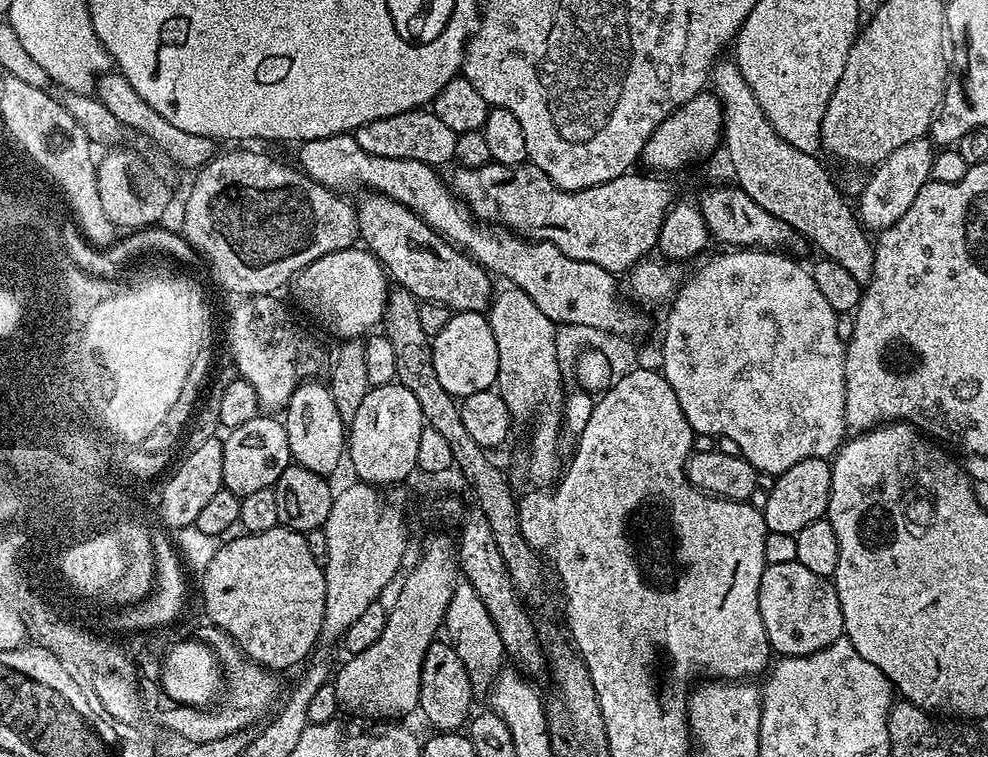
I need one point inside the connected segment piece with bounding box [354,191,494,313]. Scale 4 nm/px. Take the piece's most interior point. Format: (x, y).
(430, 267)

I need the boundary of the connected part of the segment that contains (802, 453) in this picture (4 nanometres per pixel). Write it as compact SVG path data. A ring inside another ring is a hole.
M724 250L721 256L713 258L709 264L704 264L688 281L679 285L678 291L670 301L672 309L668 312L668 321L664 324L664 362L662 374L666 382L674 390L678 398L678 406L682 414L690 422L693 433L704 436L725 436L731 447L745 460L752 463L757 473L768 475L768 478L781 476L790 466L796 466L806 458L823 460L831 457L846 439L844 423L844 345L837 330L838 314L822 298L818 286L814 283L811 271L803 268L796 260L790 260L788 255L780 250Z

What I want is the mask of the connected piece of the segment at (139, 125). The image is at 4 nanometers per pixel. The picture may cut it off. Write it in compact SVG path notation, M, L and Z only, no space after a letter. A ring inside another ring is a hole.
M112 70L101 75L95 95L104 104L106 110L110 110L110 114L117 119L119 124L125 129L133 128L134 131L141 132L146 139L150 140L164 155L169 156L180 168L199 170L217 155L217 145L213 141L207 140L205 136L186 134L182 130L178 130L176 126L170 126L170 122L166 122L154 110L150 110L146 106L146 102L142 102L142 98L138 98L138 94L130 86L130 82L126 82L119 71Z

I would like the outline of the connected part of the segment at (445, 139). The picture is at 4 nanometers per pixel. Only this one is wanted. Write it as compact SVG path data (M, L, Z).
M413 110L394 114L390 118L378 118L374 122L366 122L355 133L358 146L371 156L382 158L406 158L414 162L422 162L433 166L452 164L456 159L457 133L442 122L430 110Z

